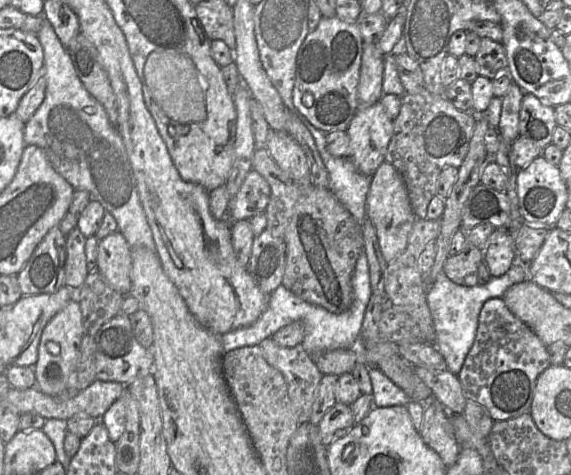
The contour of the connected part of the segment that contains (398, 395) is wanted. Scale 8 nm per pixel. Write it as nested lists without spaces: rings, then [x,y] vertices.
[[[376,367],[370,368],[374,407],[407,406],[411,398]]]

